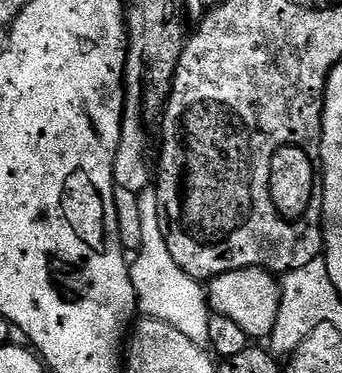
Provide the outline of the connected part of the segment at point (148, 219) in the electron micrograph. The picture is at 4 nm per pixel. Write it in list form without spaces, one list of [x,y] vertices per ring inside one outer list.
[[[149,184],[137,198],[142,217],[142,244],[135,255],[136,260],[134,258],[129,267],[137,309],[145,317],[160,319],[178,328],[184,336],[189,336],[195,343],[205,345],[208,341],[209,320],[212,315],[207,302],[207,293],[203,285],[178,268],[177,262],[170,256],[164,229],[160,223],[160,205],[155,187]]]

